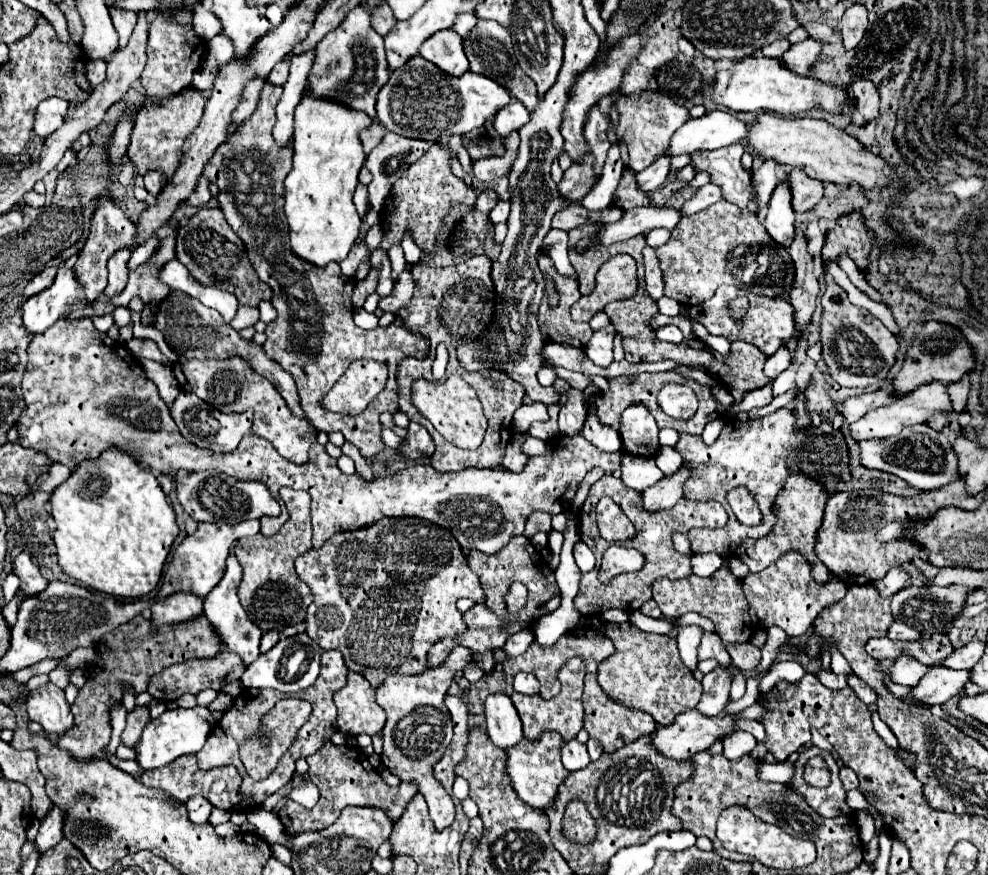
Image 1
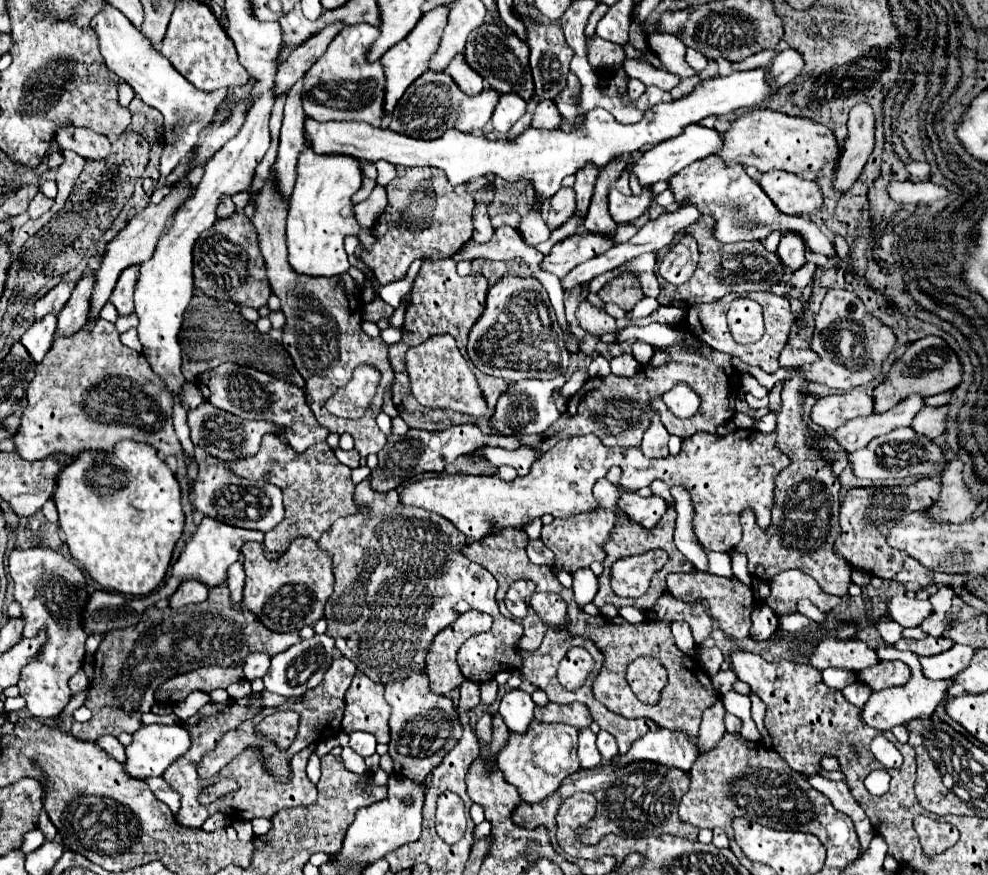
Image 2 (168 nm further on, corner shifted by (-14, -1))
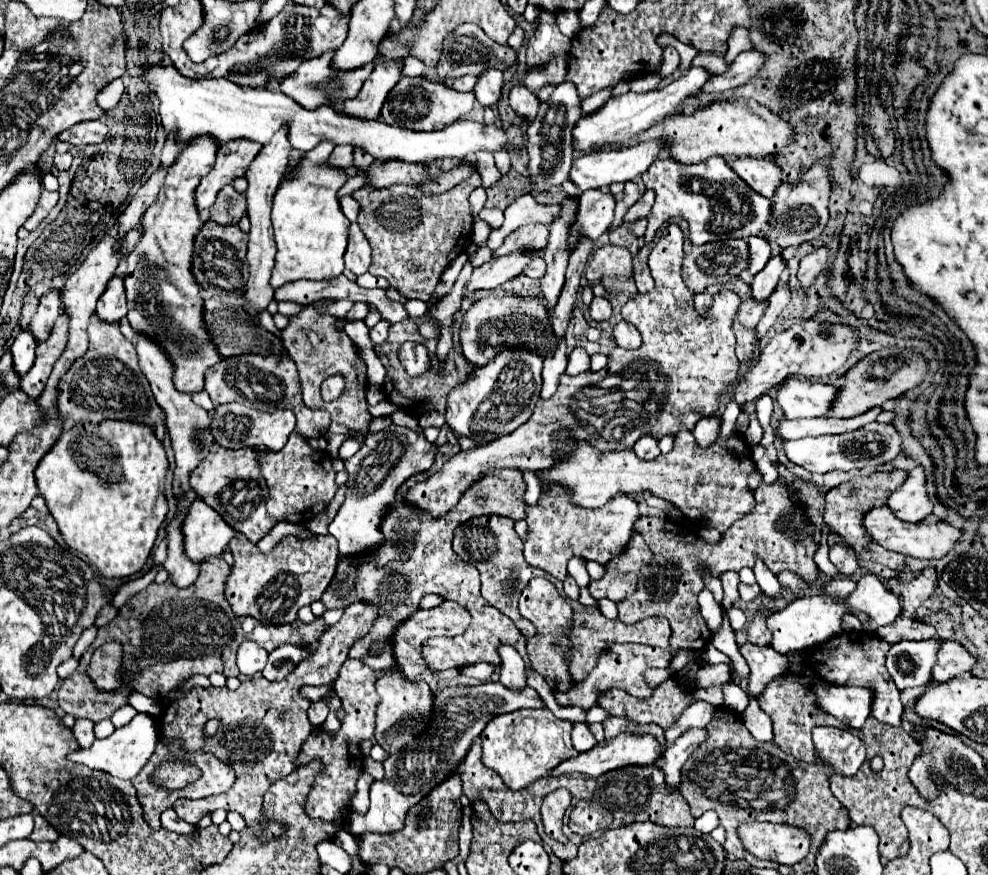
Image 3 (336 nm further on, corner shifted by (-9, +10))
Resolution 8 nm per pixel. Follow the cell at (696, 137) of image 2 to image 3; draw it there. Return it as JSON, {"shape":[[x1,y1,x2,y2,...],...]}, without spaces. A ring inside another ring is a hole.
{"shape":[[643,142,631,148,617,148,617,150,599,150,599,152,589,152,583,156,577,156,573,160,573,166,569,170,569,180,581,190,601,190,611,186,613,182,627,182,627,180,635,180,637,176,641,176,645,172,645,168,649,168,649,164,665,154,667,148,661,142]]}

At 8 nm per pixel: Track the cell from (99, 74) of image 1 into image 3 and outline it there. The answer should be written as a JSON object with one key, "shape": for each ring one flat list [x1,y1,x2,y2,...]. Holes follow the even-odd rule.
{"shape":[[117,78,117,80,113,80,111,84,107,84,105,90,99,92,97,102,99,102,99,106,101,106,105,112,109,112,111,108,115,108,115,106,119,104,121,94,123,94,123,80]]}

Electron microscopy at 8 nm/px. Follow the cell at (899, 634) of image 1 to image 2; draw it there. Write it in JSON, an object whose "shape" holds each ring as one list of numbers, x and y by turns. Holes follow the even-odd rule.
{"shape":[[876,621,876,627,878,627,880,635,884,637,884,641,886,641,888,645,894,645,894,643,898,643,898,641,902,639,904,627,900,627,900,625,894,623,894,621]]}

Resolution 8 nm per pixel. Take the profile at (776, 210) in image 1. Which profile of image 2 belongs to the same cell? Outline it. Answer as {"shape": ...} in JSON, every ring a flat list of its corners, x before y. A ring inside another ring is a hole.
{"shape":[[788,231,782,235,780,245,778,245,778,255,782,257,782,261,786,263,790,271,796,271,798,267,804,265,806,261,804,253,806,253,806,243,802,235,798,235,796,231]]}

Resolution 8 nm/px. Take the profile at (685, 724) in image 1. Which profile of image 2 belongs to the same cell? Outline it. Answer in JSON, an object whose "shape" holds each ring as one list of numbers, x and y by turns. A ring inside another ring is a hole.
{"shape":[[658,729,634,743,626,755,614,759,614,765,626,765,630,761,654,761,668,767,690,771,700,755,698,743,684,731]]}

